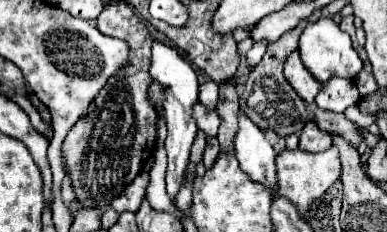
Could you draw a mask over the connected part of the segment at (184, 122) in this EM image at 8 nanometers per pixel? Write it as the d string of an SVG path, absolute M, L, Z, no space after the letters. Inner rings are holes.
M154 40L152 42L152 58L150 60L152 60L150 62L150 76L164 90L162 110L164 110L164 118L166 118L166 124L168 124L168 136L166 136L166 142L164 142L164 148L168 152L166 184L168 184L168 196L176 198L176 192L182 186L182 180L186 176L190 148L192 148L194 136L198 132L196 120L192 116L192 108L198 102L198 80L196 80L196 72L192 70L192 66L170 44L162 44L162 42Z

